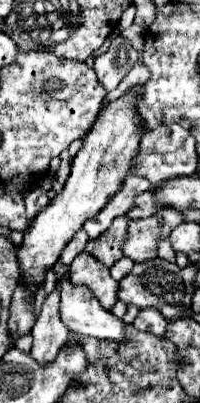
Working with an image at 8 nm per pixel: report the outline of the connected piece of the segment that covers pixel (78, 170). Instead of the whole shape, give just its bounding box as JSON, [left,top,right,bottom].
[17,89,147,297]

